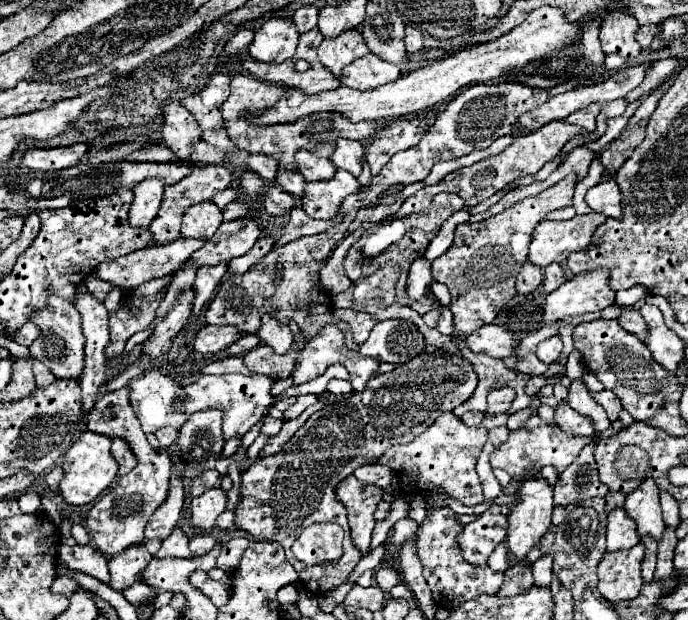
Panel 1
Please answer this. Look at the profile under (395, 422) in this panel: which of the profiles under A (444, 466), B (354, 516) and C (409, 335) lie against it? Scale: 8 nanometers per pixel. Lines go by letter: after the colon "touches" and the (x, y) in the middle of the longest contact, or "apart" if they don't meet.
A: touches (415, 437)
B: touches (340, 500)
C: touches (412, 358)

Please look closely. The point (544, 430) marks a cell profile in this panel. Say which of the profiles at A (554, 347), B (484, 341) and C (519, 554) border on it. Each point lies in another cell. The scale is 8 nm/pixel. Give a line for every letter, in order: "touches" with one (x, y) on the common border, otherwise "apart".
A: apart
B: apart
C: touches (525, 477)

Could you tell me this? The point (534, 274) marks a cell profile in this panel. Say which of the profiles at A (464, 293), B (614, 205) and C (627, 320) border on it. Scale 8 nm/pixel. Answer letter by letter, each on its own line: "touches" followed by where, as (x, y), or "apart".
A: touches (517, 275)
B: apart
C: apart

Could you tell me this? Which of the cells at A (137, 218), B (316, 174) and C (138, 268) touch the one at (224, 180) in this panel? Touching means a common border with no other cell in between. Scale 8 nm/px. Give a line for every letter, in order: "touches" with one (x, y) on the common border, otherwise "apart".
A: touches (158, 208)
B: apart
C: touches (166, 243)

